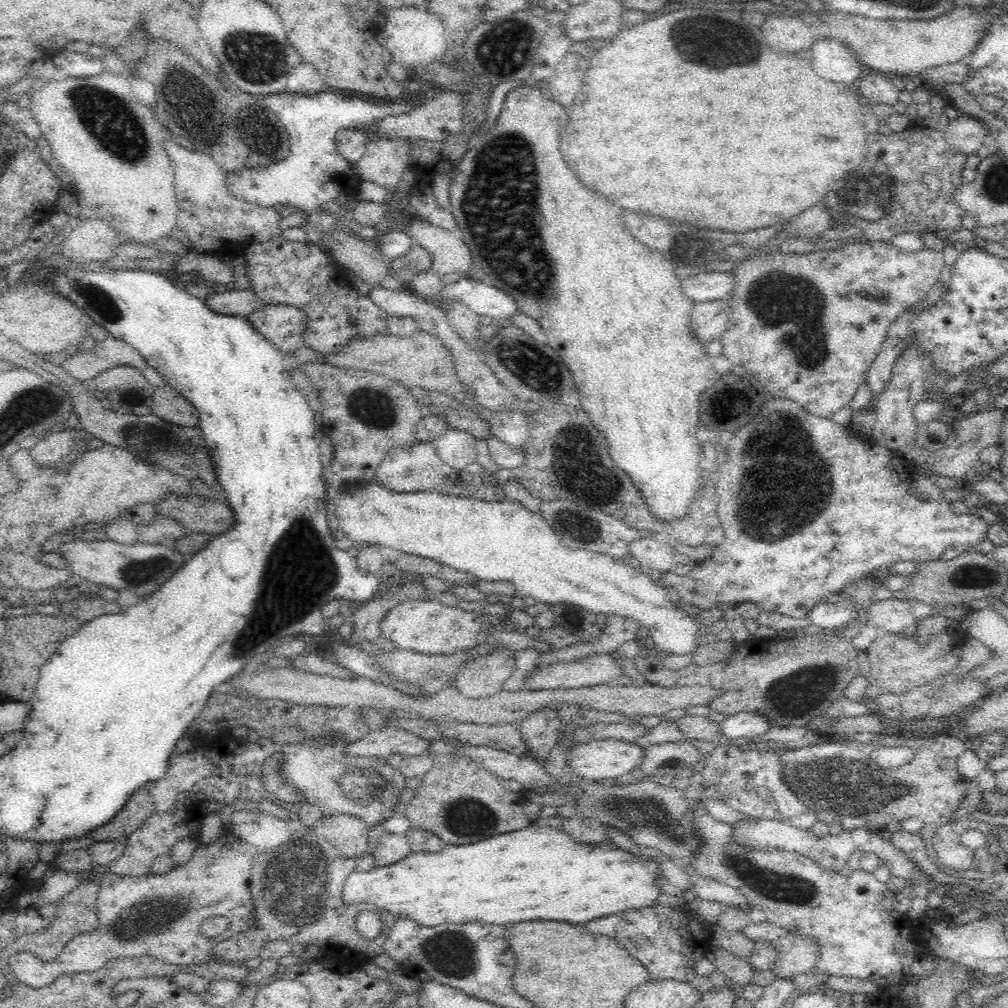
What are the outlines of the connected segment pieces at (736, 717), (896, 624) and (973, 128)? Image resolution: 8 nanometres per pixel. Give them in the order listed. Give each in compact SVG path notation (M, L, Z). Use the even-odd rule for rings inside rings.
M740 712L726 716L719 723L719 732L727 739L749 738L752 742L757 741L757 738L770 728L771 725L764 716L751 714L750 712Z
M894 596L889 599L875 601L865 613L865 618L882 633L903 634L903 631L916 622L907 600L896 599Z
M958 116L949 120L944 136L954 151L970 155L977 154L988 132L984 122L974 117Z

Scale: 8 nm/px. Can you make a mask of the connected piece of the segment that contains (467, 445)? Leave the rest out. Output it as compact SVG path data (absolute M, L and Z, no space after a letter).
M448 430L440 438L431 441L442 462L456 472L465 472L465 468L476 462L477 437L462 430Z

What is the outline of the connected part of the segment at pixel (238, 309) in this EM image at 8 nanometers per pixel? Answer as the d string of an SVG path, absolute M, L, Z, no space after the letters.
M252 289L232 291L220 290L209 296L205 301L212 310L220 314L240 315L247 317L249 314L266 306L265 302L256 296Z

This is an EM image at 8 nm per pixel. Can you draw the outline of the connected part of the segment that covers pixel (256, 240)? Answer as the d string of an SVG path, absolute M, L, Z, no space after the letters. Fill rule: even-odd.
M168 140L165 142L167 153L170 155L175 172L175 195L178 201L177 232L185 234L185 241L192 244L197 253L210 253L219 248L220 242L232 242L236 251L243 251L252 244L262 244L281 236L278 208L264 208L252 204L242 198L234 197L226 182L226 173L212 157L198 151L187 151L178 144Z

